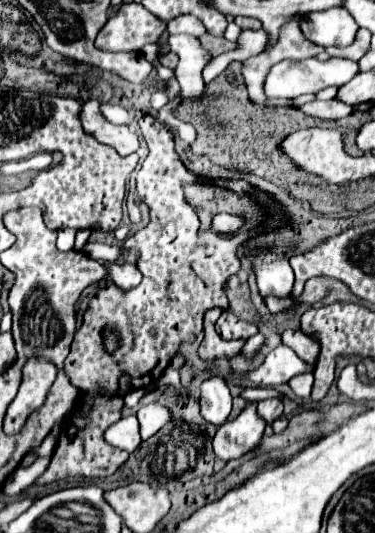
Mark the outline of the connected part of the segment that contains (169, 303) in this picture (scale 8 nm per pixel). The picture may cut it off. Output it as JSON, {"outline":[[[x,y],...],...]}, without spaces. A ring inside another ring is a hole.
{"outline":[[[144,114],[138,124],[150,148],[148,158],[136,174],[138,196],[150,209],[150,221],[140,232],[126,238],[125,247],[140,250],[138,270],[142,272],[142,282],[132,290],[120,290],[113,283],[107,284],[94,294],[84,312],[84,322],[76,330],[72,350],[64,362],[64,368],[70,382],[74,382],[74,386],[88,396],[96,394],[96,390],[100,388],[110,392],[118,390],[118,380],[122,376],[128,376],[132,384],[154,384],[154,380],[160,378],[168,368],[172,354],[180,350],[180,344],[196,340],[202,330],[204,312],[216,306],[218,300],[226,300],[228,306],[224,282],[240,270],[236,244],[240,248],[250,238],[250,232],[239,230],[245,218],[226,213],[215,215],[212,224],[214,232],[232,234],[230,238],[224,238],[222,242],[214,232],[200,234],[198,214],[186,200],[182,186],[182,178],[196,176],[188,174],[184,164],[178,160],[178,154],[174,152],[172,130],[150,114]],[[180,282],[186,288],[182,288]],[[218,286],[220,290],[214,290]],[[182,296],[186,296],[188,300],[184,300]],[[104,324],[116,324],[120,326],[120,332],[132,330],[130,334],[122,336],[122,346],[114,354],[106,354],[102,348],[100,332]]]}

